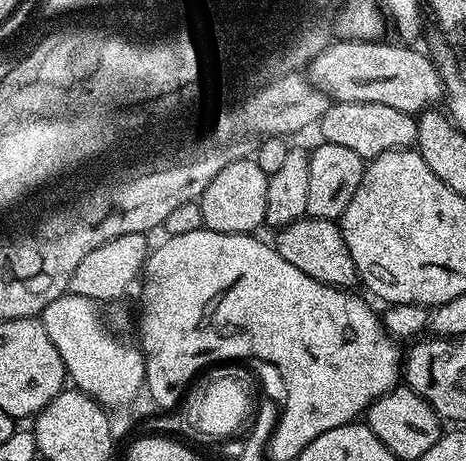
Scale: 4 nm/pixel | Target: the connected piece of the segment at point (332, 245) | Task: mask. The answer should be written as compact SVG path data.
M304 218L292 221L292 225L281 228L272 239L273 246L278 248L280 257L288 261L288 265L296 265L300 273L308 273L321 283L343 289L353 288L359 282L358 270L352 261L352 253L348 253L348 245L344 245L342 228L333 219Z

